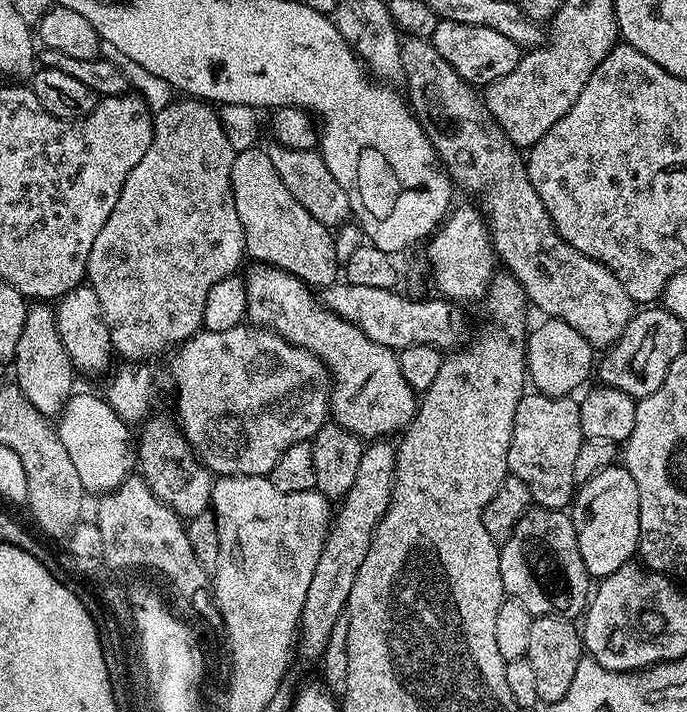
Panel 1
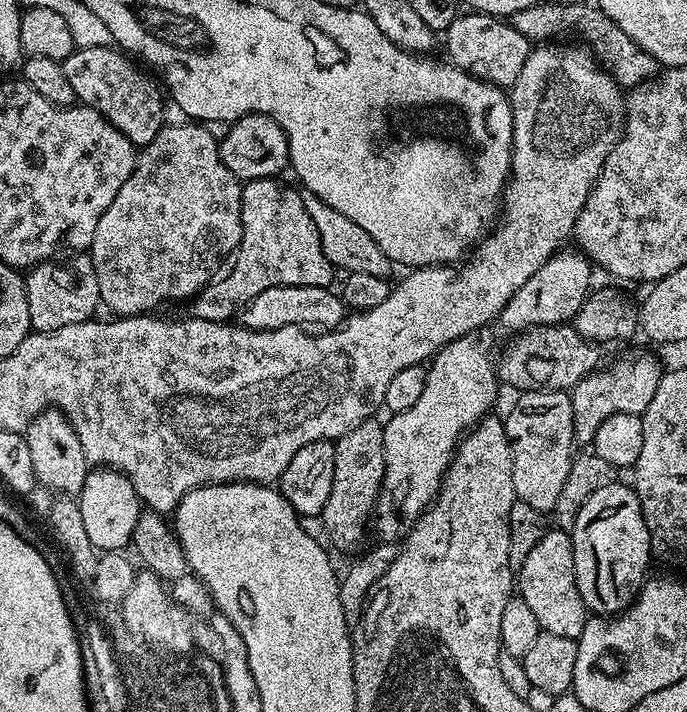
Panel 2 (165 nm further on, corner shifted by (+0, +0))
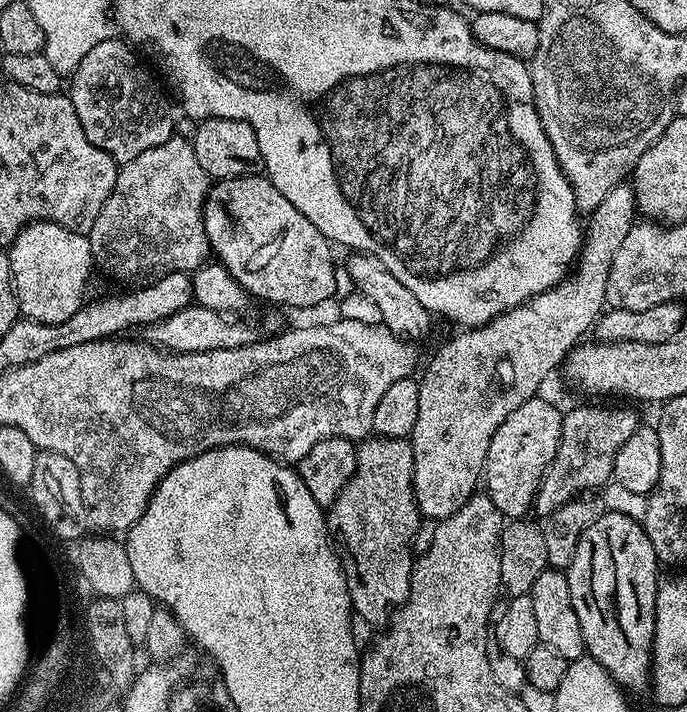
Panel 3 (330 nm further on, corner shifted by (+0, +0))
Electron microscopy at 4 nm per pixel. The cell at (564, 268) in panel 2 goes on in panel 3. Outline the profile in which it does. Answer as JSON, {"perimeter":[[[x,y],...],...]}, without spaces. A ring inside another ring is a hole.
{"perimeter":[[[631,183],[616,184],[614,190],[610,190],[610,194],[606,194],[606,198],[602,198],[602,202],[598,202],[598,206],[587,217],[586,227],[582,232],[582,243],[579,253],[574,261],[574,270],[569,271],[568,275],[552,288],[547,288],[542,294],[530,297],[525,304],[520,304],[516,308],[511,308],[509,312],[504,312],[500,316],[496,316],[490,323],[481,324],[479,326],[469,327],[467,330],[460,330],[453,340],[448,340],[436,353],[432,356],[432,361],[428,364],[428,369],[424,372],[424,377],[419,377],[420,397],[418,398],[418,422],[414,422],[414,430],[410,437],[410,443],[414,450],[414,482],[412,483],[412,492],[416,496],[416,505],[420,508],[421,517],[428,517],[437,521],[445,520],[450,514],[454,514],[459,508],[474,495],[477,491],[476,483],[481,483],[484,474],[484,463],[486,462],[486,454],[490,450],[490,438],[494,438],[494,434],[498,430],[498,426],[502,426],[502,422],[506,422],[506,418],[514,410],[518,410],[518,406],[522,406],[522,402],[533,399],[537,395],[536,392],[544,384],[544,379],[551,374],[552,371],[559,369],[563,365],[564,360],[569,352],[581,343],[584,336],[589,335],[590,329],[595,325],[598,317],[606,308],[606,278],[610,274],[610,262],[614,262],[614,254],[618,254],[618,246],[622,246],[622,242],[626,239],[626,234],[630,234],[633,224],[638,220],[638,209],[636,206],[636,195],[632,189]]]}

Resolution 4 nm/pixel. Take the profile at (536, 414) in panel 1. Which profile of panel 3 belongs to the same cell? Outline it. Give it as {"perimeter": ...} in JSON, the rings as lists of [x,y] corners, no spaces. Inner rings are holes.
{"perimeter":[[[533,398],[522,402],[522,406],[518,406],[518,410],[511,412],[506,422],[498,426],[494,438],[490,438],[490,450],[486,454],[482,480],[485,485],[488,483],[486,494],[492,499],[500,515],[508,520],[527,517],[533,511],[540,479],[543,478],[560,445],[561,409],[556,409],[548,400],[540,399]]]}

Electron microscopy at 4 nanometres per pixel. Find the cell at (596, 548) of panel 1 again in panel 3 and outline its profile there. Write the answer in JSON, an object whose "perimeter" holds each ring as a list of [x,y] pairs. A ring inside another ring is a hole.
{"perimeter":[[[601,511],[598,519],[582,534],[578,546],[574,550],[572,565],[566,569],[568,585],[570,586],[570,602],[574,602],[574,614],[578,614],[578,626],[582,626],[582,638],[587,655],[593,656],[603,668],[611,674],[615,684],[620,685],[625,693],[640,692],[649,687],[650,669],[652,667],[652,643],[654,642],[654,626],[656,625],[656,582],[658,579],[658,561],[654,554],[654,546],[644,533],[643,523],[621,512]]]}

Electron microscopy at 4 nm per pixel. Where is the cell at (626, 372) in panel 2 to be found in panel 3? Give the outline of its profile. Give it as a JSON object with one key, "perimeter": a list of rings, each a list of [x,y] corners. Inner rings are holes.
{"perimeter":[[[572,408],[565,411],[560,421],[560,445],[536,491],[535,515],[550,517],[566,502],[591,493],[588,492],[591,488],[603,489],[612,480],[614,458],[618,458],[622,442],[626,442],[641,424],[642,420],[628,408]]]}

